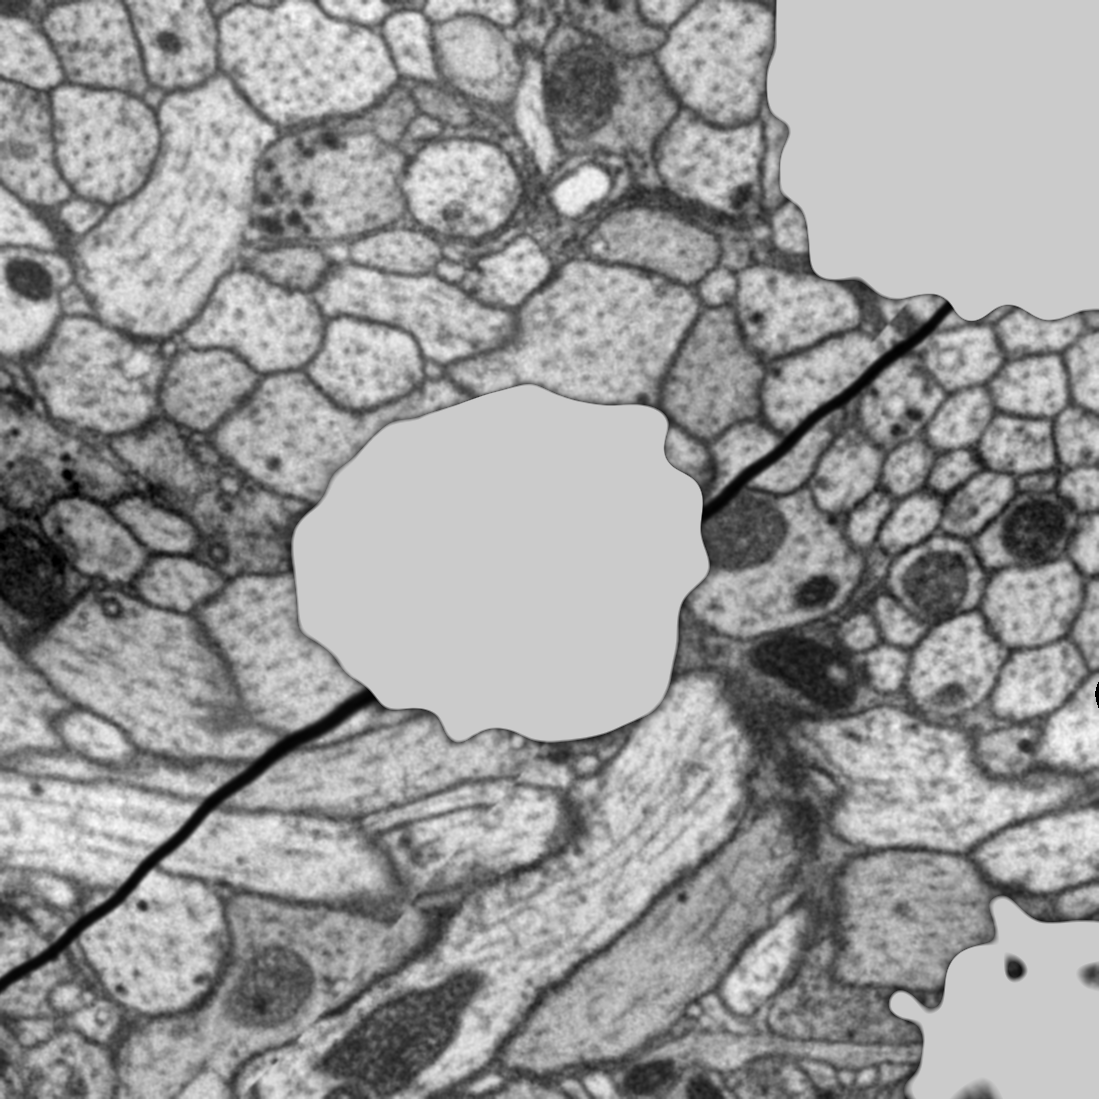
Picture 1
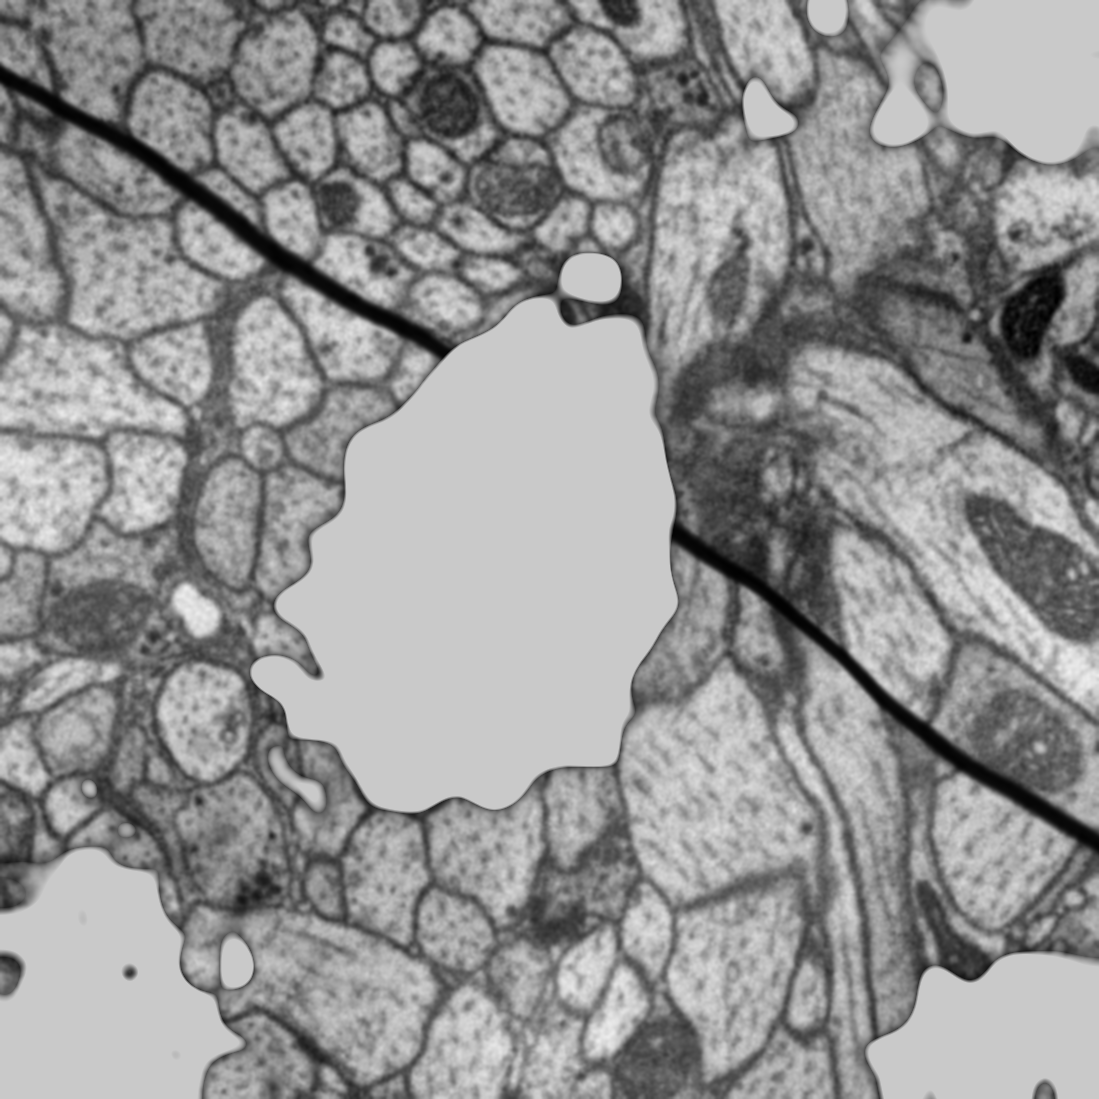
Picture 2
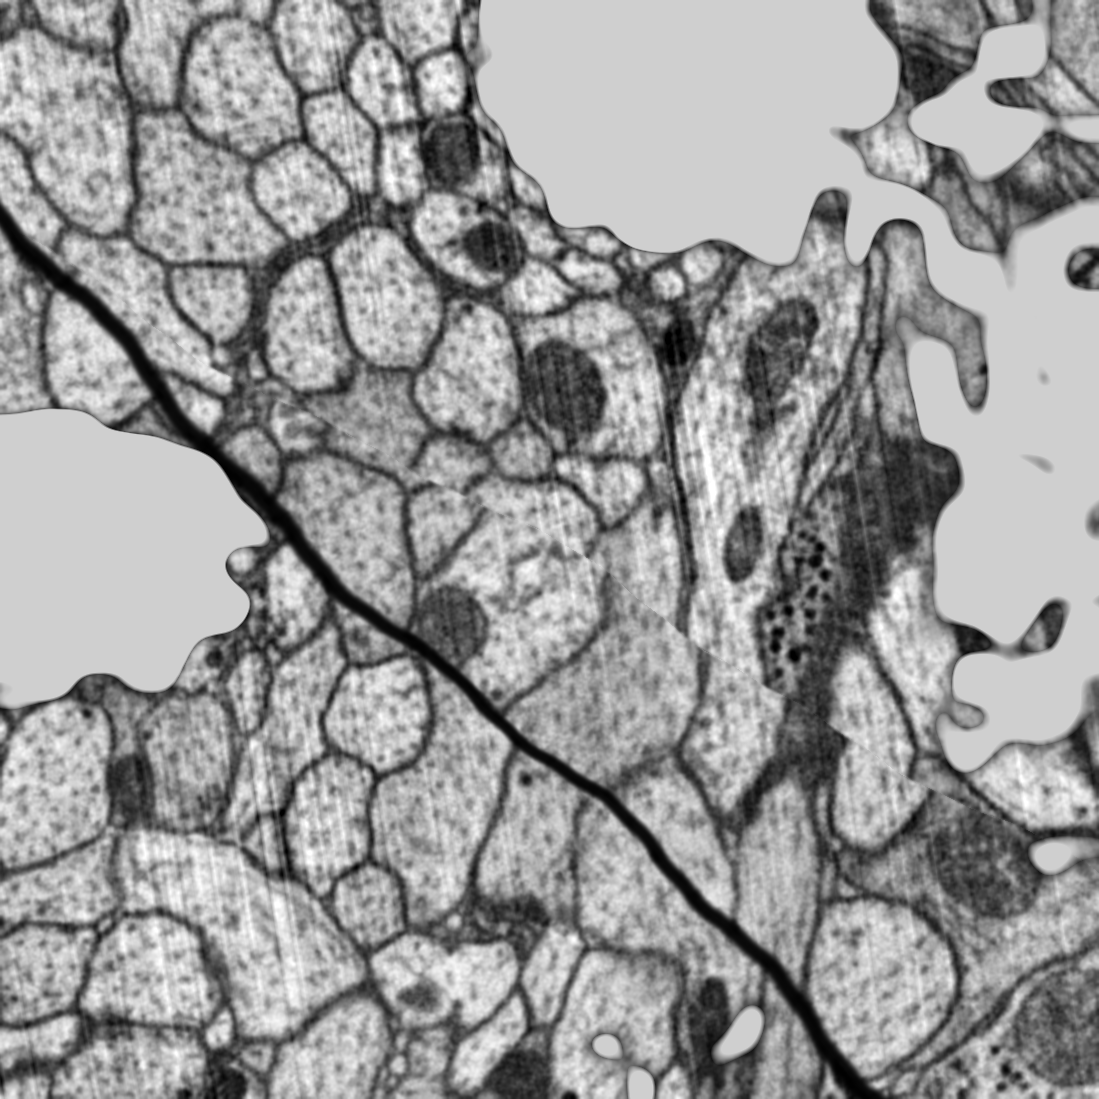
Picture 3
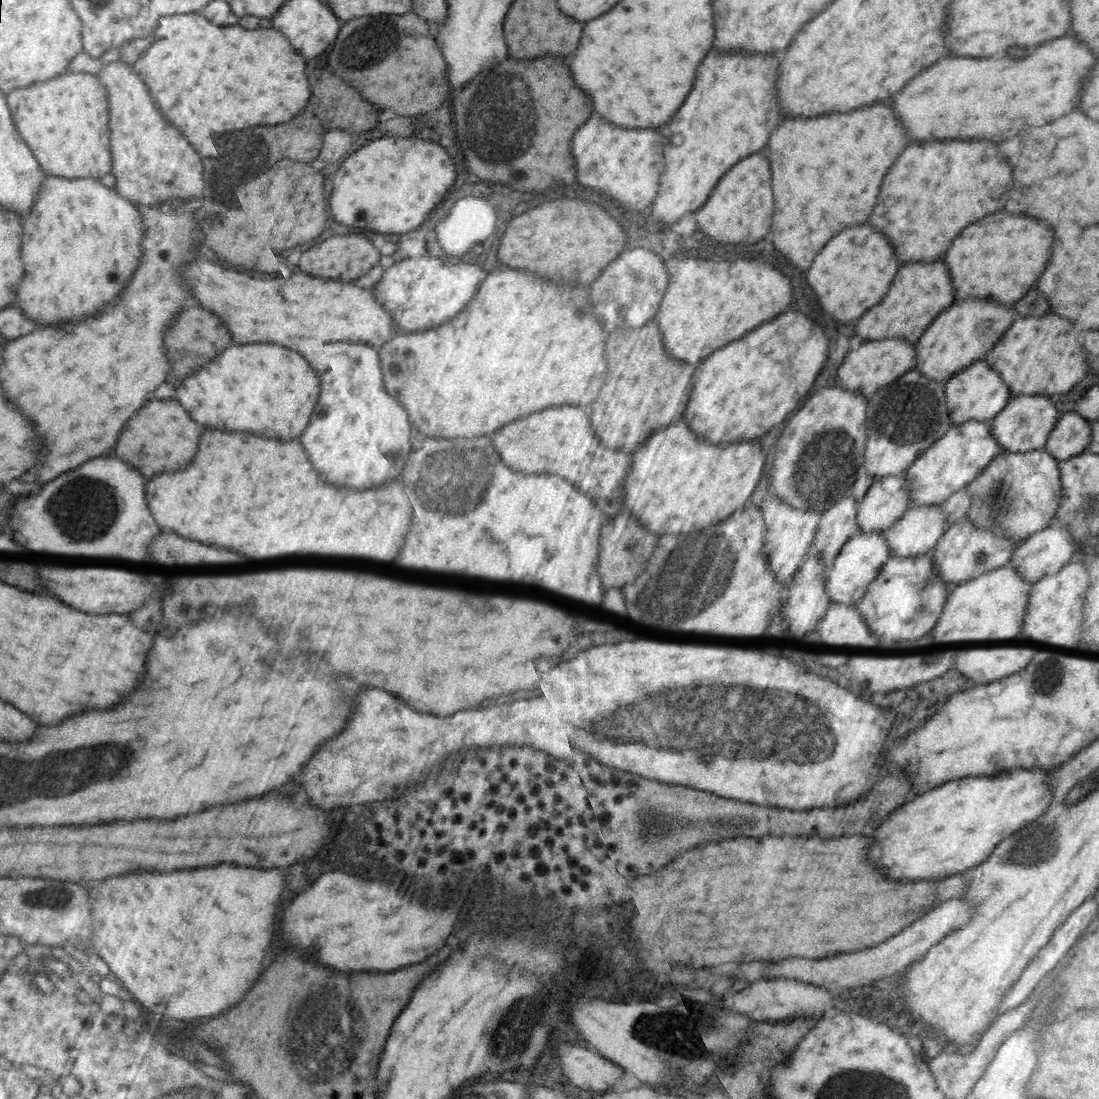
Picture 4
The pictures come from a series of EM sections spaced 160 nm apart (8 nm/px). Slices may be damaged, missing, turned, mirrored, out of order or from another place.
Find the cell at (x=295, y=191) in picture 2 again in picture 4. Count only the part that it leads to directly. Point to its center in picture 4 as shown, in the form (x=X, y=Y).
(x=877, y=364)

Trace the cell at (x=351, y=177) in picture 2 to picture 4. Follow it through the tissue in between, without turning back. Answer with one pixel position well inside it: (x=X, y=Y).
(x=903, y=420)

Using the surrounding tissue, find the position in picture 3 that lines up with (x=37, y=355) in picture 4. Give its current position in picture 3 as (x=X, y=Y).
(x=265, y=1027)

